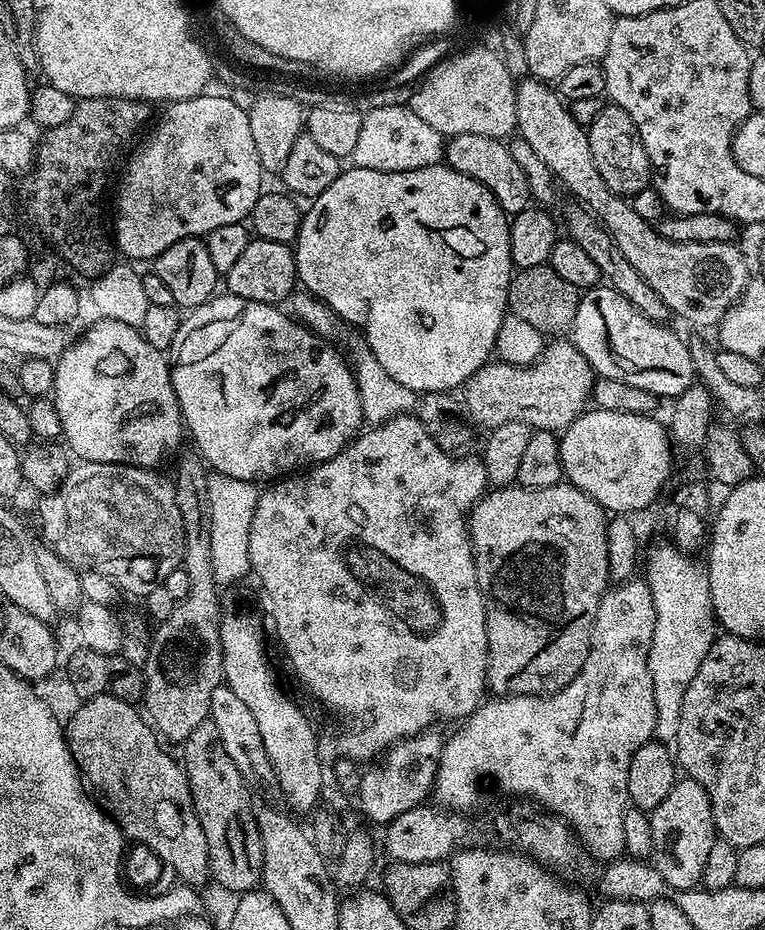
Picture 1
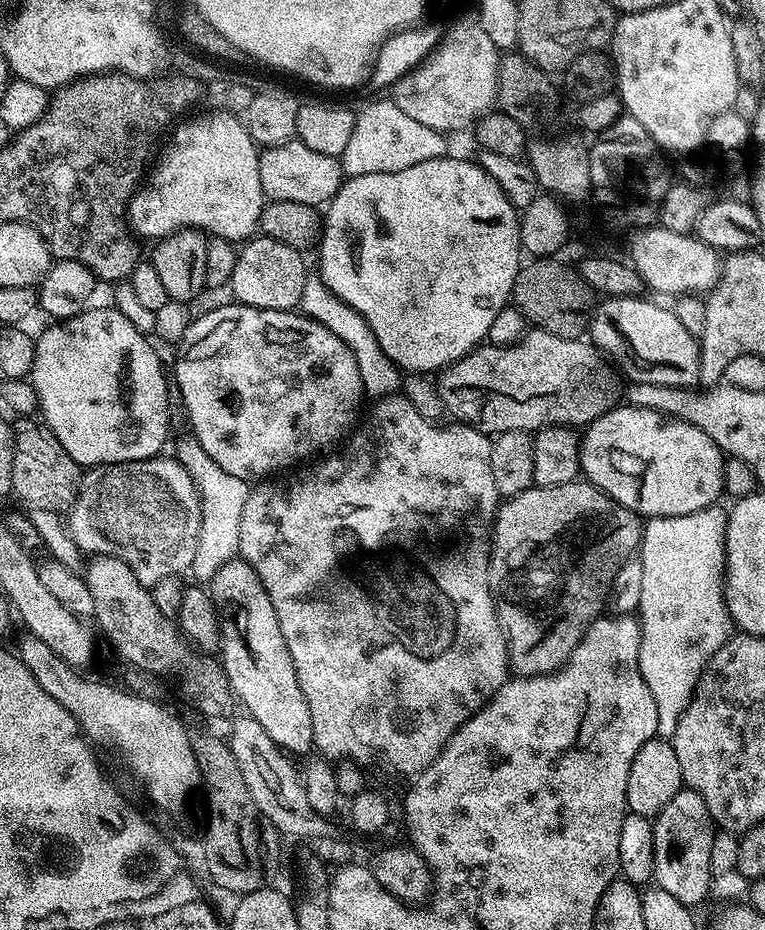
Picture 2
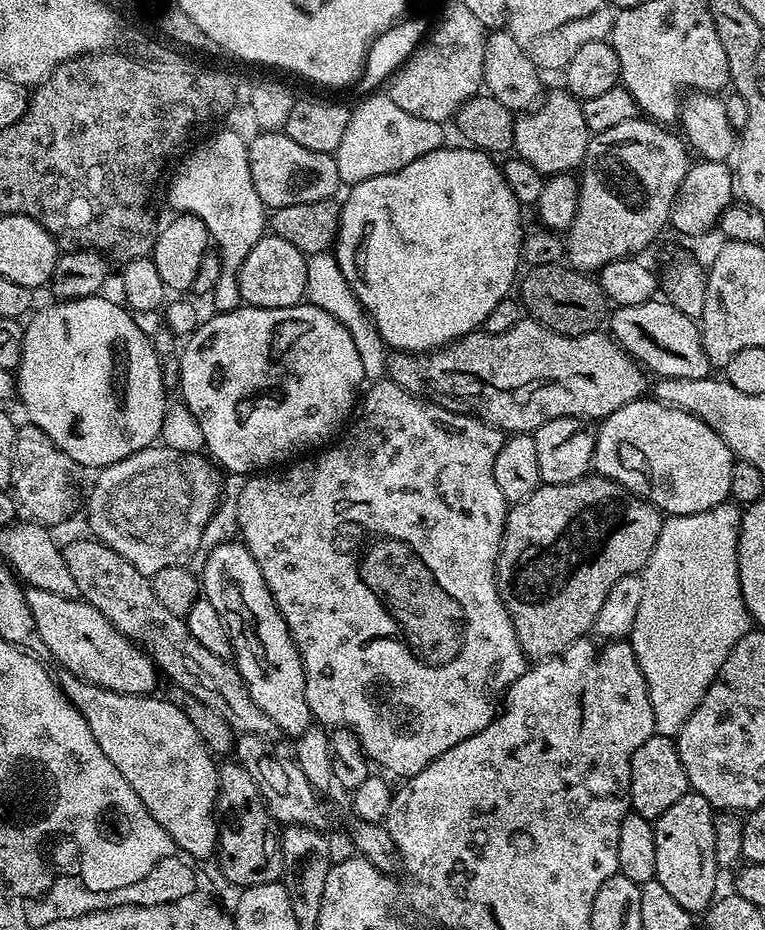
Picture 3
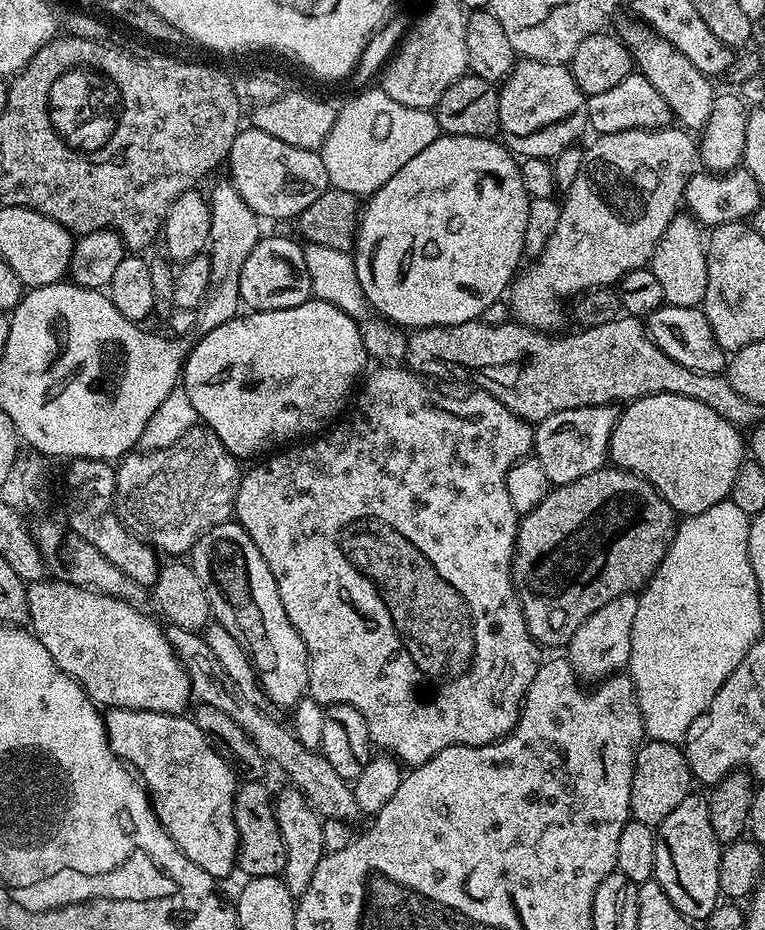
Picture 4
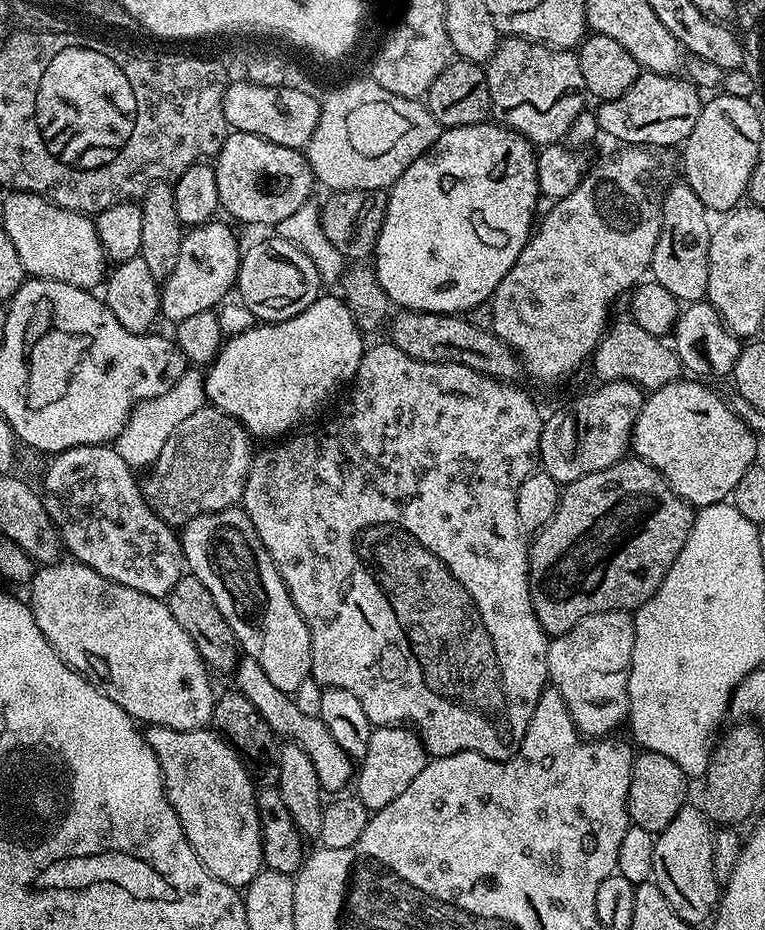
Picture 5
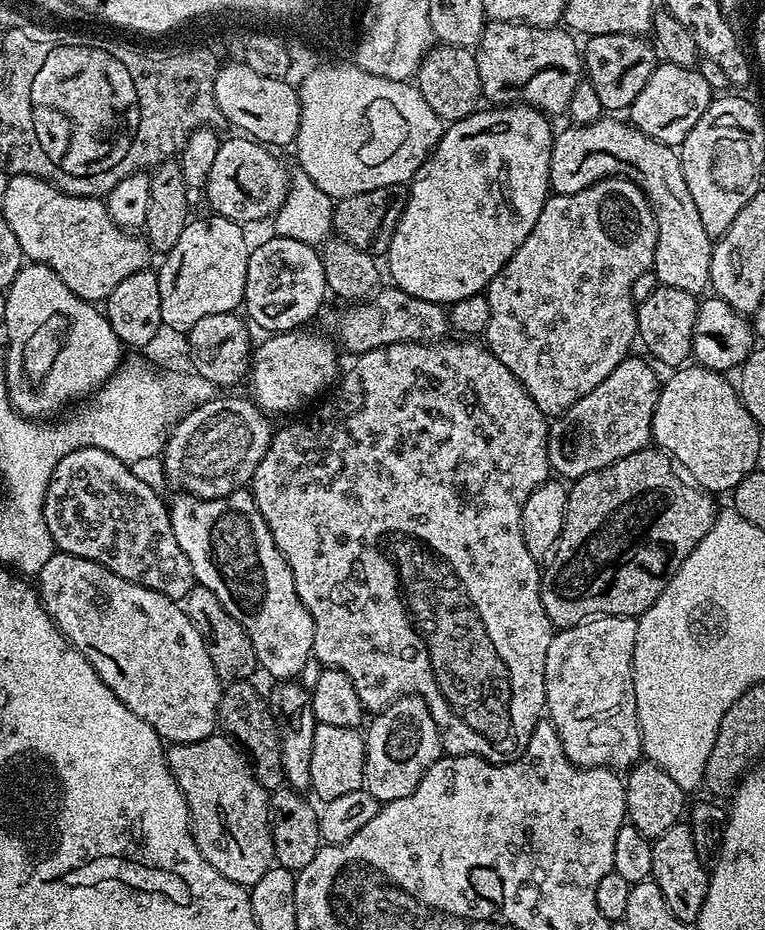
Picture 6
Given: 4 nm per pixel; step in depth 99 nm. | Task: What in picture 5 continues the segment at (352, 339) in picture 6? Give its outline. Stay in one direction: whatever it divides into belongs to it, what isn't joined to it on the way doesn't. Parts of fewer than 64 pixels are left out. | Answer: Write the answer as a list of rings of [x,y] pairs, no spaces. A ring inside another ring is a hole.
[[[400,310],[391,317],[390,328],[391,326],[391,344],[410,354],[410,358],[418,358],[422,362],[465,364],[478,370],[483,376],[493,376],[495,380],[505,382],[515,381],[515,376],[521,375],[520,357],[512,351],[512,347],[498,339],[495,332],[474,326],[463,315]]]

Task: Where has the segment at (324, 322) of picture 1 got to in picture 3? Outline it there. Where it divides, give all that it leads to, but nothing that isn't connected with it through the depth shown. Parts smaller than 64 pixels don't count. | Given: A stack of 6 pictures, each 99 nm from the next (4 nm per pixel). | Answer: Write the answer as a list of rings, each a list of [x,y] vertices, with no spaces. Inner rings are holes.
[[[331,251],[319,252],[307,257],[307,261],[304,291],[307,303],[326,310],[326,314],[330,314],[339,324],[346,326],[346,330],[350,330],[350,338],[354,338],[354,347],[358,349],[358,358],[362,358],[365,377],[372,382],[381,379],[387,370],[389,349],[371,314],[364,309],[362,302],[354,294],[350,282],[346,282],[346,276],[342,274],[342,268],[338,266],[335,255]]]

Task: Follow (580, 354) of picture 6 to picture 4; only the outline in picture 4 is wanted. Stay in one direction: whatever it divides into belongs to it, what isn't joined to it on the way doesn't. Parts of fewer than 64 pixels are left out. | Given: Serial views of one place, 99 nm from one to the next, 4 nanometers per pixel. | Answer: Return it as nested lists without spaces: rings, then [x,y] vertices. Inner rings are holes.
[[[669,126],[666,128],[639,128],[638,130],[622,130],[618,134],[606,134],[605,136],[597,135],[596,141],[592,145],[584,148],[584,165],[582,170],[578,170],[578,178],[574,178],[574,182],[566,189],[568,196],[564,200],[564,209],[560,212],[560,217],[556,220],[556,225],[552,228],[552,233],[548,236],[548,241],[544,244],[544,253],[529,266],[525,267],[513,279],[510,285],[510,312],[519,323],[525,324],[527,328],[535,328],[537,332],[555,333],[564,324],[564,312],[566,316],[566,304],[564,308],[564,299],[575,298],[581,292],[590,288],[602,288],[605,286],[615,285],[623,276],[630,274],[630,270],[638,270],[645,267],[651,261],[654,250],[658,246],[658,242],[666,234],[666,226],[670,226],[670,222],[681,211],[684,191],[688,185],[688,180],[692,177],[692,173],[698,168],[698,144],[694,139],[693,133],[679,126]]]

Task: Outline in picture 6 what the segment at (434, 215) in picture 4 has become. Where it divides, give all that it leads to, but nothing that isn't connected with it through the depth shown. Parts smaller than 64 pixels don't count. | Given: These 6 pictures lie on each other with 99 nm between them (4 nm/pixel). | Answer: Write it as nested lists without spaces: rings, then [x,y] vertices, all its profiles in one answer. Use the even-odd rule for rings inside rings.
[[[510,104],[507,106],[488,106],[483,110],[478,110],[474,114],[470,114],[466,118],[462,118],[461,120],[451,121],[445,127],[443,136],[440,137],[439,142],[436,144],[436,149],[433,150],[432,155],[428,157],[427,160],[422,162],[422,166],[418,171],[413,174],[410,183],[406,188],[406,199],[404,202],[404,212],[400,215],[400,221],[398,222],[398,226],[394,230],[394,238],[390,238],[390,246],[388,247],[388,251],[386,253],[386,261],[388,260],[388,270],[386,266],[386,276],[388,276],[393,285],[395,287],[402,289],[406,294],[414,294],[414,298],[426,298],[426,302],[434,302],[435,304],[442,304],[445,306],[450,306],[454,302],[458,302],[462,298],[470,298],[471,296],[481,295],[487,289],[488,284],[492,279],[495,278],[497,274],[502,271],[502,269],[506,266],[506,262],[510,257],[516,253],[518,250],[518,246],[522,246],[522,242],[526,242],[526,238],[530,234],[530,230],[534,230],[534,222],[538,222],[538,214],[542,214],[542,206],[547,202],[550,189],[548,187],[548,183],[550,182],[550,154],[552,153],[552,142],[554,139],[554,127],[552,128],[552,124],[547,115],[545,113],[539,112],[536,108],[530,107],[528,104]]]

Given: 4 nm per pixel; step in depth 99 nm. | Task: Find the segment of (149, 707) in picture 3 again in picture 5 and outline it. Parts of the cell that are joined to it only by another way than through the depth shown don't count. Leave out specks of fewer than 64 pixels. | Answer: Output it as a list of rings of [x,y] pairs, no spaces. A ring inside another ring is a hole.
[[[157,724],[147,729],[146,739],[150,750],[158,758],[160,773],[164,779],[164,793],[178,814],[178,822],[202,866],[214,878],[226,882],[237,890],[247,888],[248,884],[265,867],[262,838],[260,837],[260,819],[256,810],[257,785],[254,783],[240,755],[223,736],[208,728],[198,730],[174,730]]]

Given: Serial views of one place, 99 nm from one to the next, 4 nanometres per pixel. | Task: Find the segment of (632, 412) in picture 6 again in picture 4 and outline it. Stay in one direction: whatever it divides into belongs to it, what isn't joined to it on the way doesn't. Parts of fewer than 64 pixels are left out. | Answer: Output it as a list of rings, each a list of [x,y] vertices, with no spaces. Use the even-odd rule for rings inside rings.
[[[610,404],[562,410],[539,421],[534,428],[534,459],[546,470],[549,485],[569,484],[594,474],[609,463],[608,447],[614,434],[617,409]]]

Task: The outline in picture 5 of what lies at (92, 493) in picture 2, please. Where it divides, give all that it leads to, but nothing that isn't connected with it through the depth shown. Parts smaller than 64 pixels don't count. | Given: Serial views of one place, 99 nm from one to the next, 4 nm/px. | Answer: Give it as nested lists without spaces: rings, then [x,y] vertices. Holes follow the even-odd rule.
[[[205,406],[190,414],[162,446],[142,487],[146,502],[167,524],[183,526],[207,512],[239,505],[254,455],[253,441],[231,416]]]

